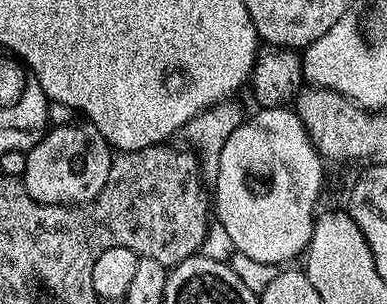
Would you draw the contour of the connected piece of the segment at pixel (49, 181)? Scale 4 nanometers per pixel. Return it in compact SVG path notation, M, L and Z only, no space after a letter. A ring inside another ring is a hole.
M72 123L48 128L47 134L32 149L26 150L23 186L37 203L46 205L83 205L92 201L105 187L111 170L113 150L90 123Z

